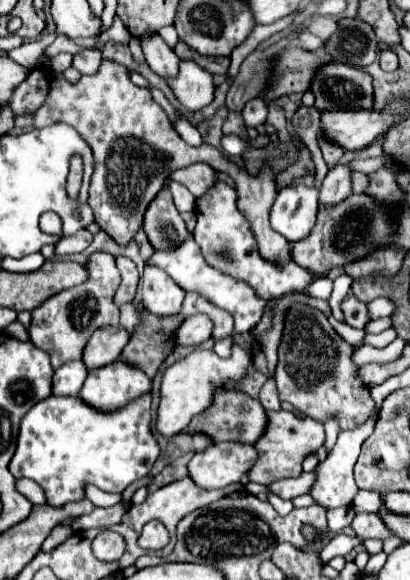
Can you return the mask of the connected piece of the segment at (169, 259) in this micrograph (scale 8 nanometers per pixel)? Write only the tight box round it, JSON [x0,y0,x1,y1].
[145,238,265,332]

